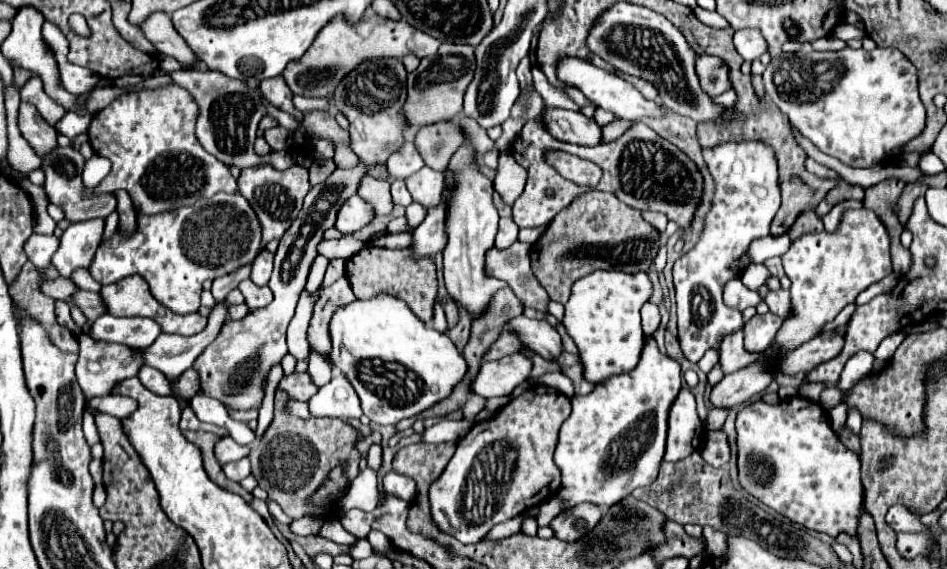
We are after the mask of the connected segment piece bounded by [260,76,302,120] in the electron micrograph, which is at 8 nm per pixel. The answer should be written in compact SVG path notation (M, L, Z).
M282 76L262 80L260 90L262 90L264 98L268 98L274 106L278 106L278 108L294 114L298 120L302 120L302 114L298 110L294 110L294 106L292 106L292 92L290 92L290 88Z

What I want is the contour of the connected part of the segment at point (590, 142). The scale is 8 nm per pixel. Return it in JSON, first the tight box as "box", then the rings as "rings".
{"box":[538,106,600,146],"rings":[[[544,106],[538,116],[550,136],[558,138],[560,142],[572,142],[582,146],[596,146],[600,142],[600,126],[592,118],[582,116],[580,112]]]}

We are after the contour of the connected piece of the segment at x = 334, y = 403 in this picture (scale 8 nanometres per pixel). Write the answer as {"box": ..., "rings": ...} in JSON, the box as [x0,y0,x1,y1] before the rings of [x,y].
{"box":[310,374,362,420],"rings":[[[334,374],[334,378],[310,398],[310,414],[342,420],[362,416],[360,398],[346,380],[346,374]]]}

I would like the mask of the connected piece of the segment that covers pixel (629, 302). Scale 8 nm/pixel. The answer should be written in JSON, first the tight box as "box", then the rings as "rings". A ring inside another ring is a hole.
{"box":[562,270,652,384],"rings":[[[596,270],[574,282],[562,324],[580,350],[584,376],[598,384],[614,374],[632,370],[644,348],[644,332],[640,326],[640,308],[652,294],[652,282],[646,272],[626,274],[620,270]]]}

